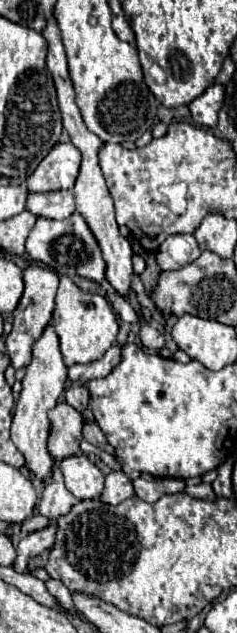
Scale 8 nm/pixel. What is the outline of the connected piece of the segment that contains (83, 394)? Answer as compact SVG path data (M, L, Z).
M72 386L70 390L66 390L64 398L66 398L66 404L70 404L74 410L84 412L86 406L88 406L88 398L90 398L90 394L88 394L86 386Z

